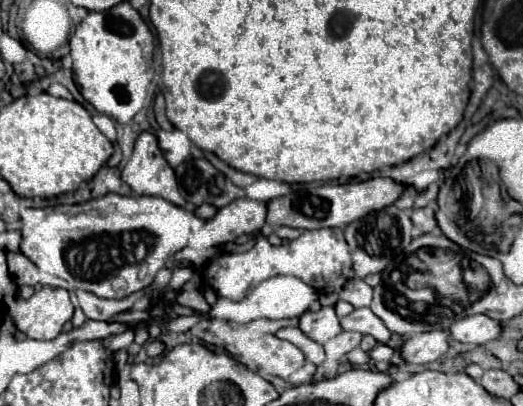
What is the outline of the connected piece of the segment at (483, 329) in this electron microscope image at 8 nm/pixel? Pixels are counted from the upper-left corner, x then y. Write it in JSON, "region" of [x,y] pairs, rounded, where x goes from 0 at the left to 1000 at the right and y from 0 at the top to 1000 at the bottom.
{"region":[[[908,773],[908,778],[893,778],[893,783],[866,793],[859,818],[862,818],[862,833],[870,833],[878,842],[931,847],[958,828],[962,798],[950,788],[939,788],[927,773]]]}

